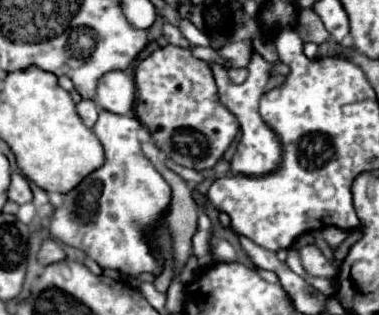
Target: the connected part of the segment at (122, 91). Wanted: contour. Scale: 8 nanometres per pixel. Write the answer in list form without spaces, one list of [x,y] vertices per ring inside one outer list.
[[[122,70],[106,72],[98,82],[98,92],[94,102],[98,108],[114,114],[130,114],[134,108],[134,78]]]

